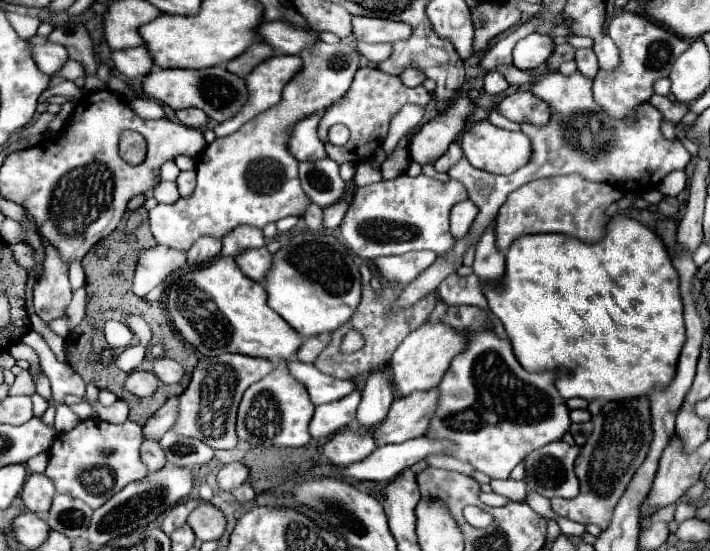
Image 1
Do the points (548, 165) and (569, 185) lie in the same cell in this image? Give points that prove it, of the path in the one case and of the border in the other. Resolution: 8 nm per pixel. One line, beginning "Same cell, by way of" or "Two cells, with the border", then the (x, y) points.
Two cells, with the border (506, 200), (511, 192), (529, 182), (533, 182), (533, 180), (576, 173), (584, 176), (591, 182), (611, 184), (611, 186), (624, 191)

